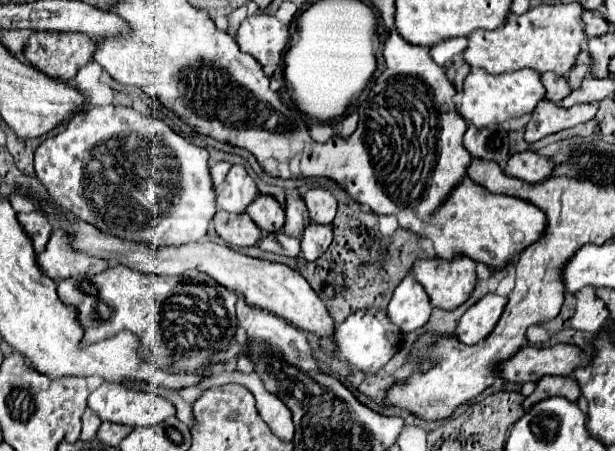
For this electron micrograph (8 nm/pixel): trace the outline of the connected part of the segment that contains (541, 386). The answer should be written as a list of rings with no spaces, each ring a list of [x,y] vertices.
[[[544,376],[540,378],[540,382],[536,382],[536,390],[528,398],[524,398],[522,410],[528,410],[532,404],[550,396],[566,396],[568,400],[576,402],[580,396],[578,382],[566,376]]]

